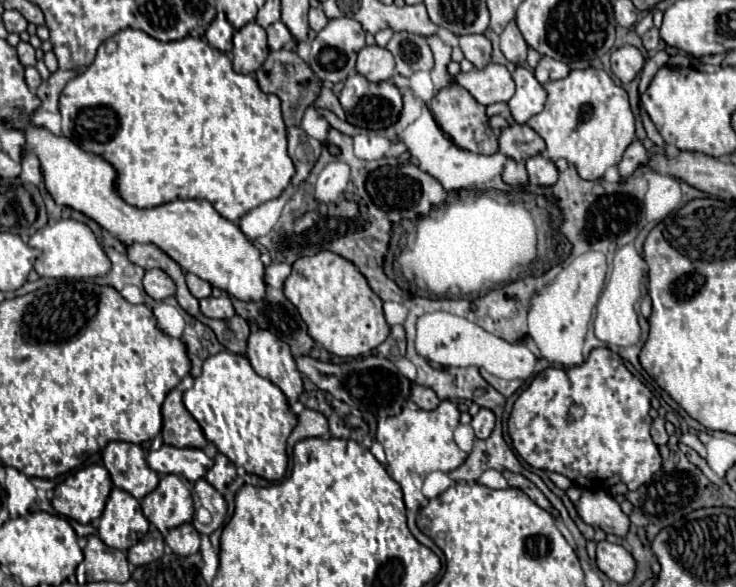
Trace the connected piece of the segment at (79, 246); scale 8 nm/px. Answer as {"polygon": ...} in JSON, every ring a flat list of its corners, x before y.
{"polygon":[[58,220,38,230,30,242,32,248,42,248,42,258,36,260,34,268,42,278,96,278,106,276,110,270,110,260,106,258,102,246,86,224,76,220]]}

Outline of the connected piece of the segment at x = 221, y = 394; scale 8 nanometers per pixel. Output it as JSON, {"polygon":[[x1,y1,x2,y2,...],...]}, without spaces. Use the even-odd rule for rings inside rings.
{"polygon":[[228,350,208,356,202,374,194,378,194,386,184,392,184,406,200,424,208,442,236,466,270,482,284,478,288,466,286,438,296,426,296,418,292,416,282,390,258,376,246,356]]}

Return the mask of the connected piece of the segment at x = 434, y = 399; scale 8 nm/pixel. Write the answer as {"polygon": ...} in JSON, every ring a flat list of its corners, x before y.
{"polygon":[[412,384,412,400,422,408,422,410,434,410,438,408,440,400,438,396,430,390,430,388,424,388,424,386,418,386,418,384]]}

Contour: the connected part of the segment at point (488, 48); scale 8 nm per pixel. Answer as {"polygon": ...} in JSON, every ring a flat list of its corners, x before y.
{"polygon":[[460,36,460,48,478,70,486,68,492,62,492,44,486,36]]}

